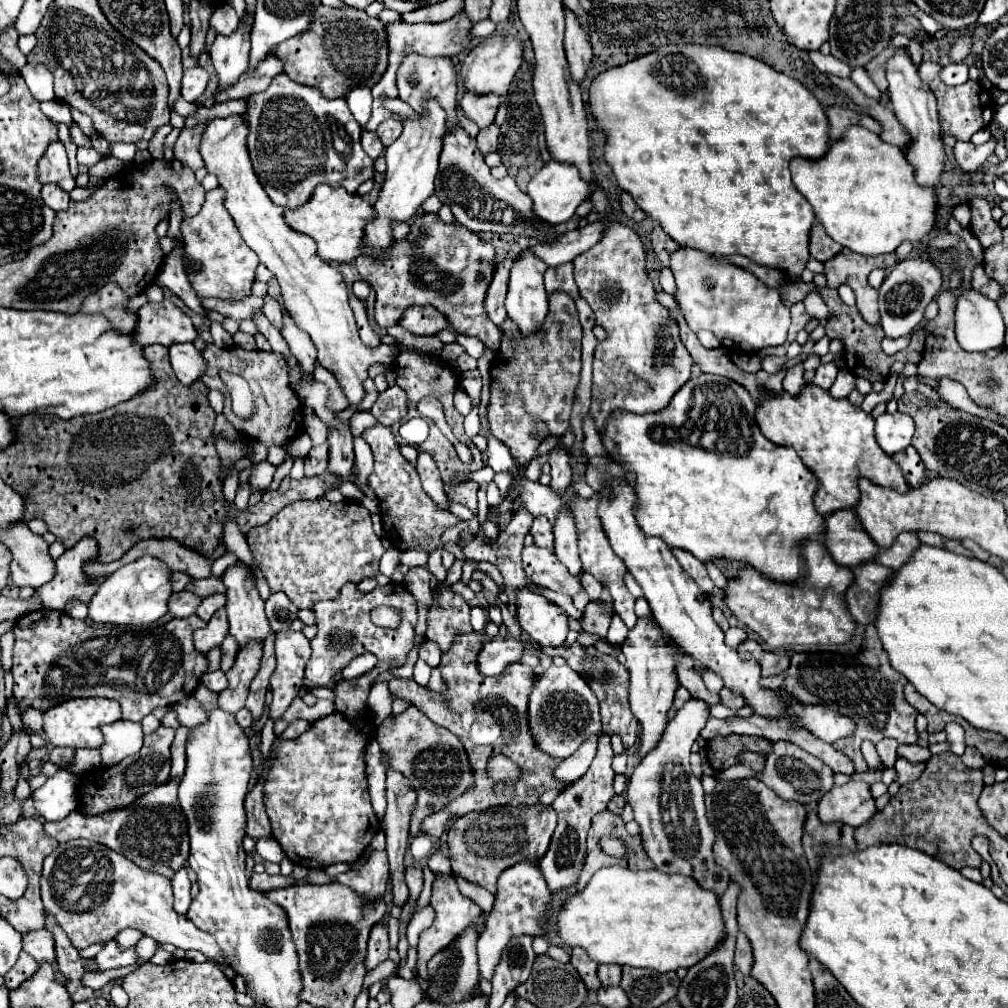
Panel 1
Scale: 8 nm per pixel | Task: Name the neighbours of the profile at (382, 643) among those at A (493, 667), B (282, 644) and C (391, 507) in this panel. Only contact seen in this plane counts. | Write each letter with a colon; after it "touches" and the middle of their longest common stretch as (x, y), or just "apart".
A: apart
B: touches (306, 661)
C: apart

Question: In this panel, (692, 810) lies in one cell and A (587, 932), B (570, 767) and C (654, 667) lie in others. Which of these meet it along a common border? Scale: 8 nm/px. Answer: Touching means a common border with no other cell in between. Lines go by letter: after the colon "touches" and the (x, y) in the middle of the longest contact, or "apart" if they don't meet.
A: touches (692, 878)
B: apart
C: touches (658, 741)

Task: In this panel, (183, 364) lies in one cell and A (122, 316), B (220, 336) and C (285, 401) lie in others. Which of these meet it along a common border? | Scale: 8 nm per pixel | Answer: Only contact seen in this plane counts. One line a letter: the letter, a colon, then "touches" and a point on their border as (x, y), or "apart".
A: apart
B: apart
C: touches (204, 362)

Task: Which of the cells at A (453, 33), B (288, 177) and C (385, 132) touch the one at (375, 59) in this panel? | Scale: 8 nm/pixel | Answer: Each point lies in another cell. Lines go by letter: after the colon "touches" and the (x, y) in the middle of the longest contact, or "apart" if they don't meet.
A: touches (387, 55)
B: touches (312, 86)
C: apart

